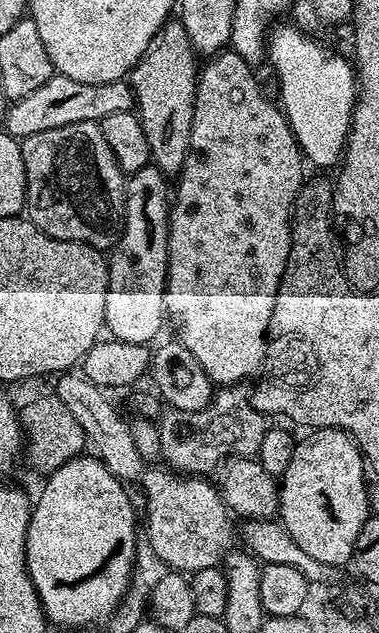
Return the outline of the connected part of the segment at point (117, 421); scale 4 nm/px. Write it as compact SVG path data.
M65 371L59 374L55 381L56 389L54 389L54 395L68 408L70 415L74 415L74 419L78 419L87 444L91 448L92 445L96 448L93 449L95 456L100 458L101 463L119 481L131 483L135 477L143 475L144 469L148 469L144 473L144 493L148 496L148 526L146 526L146 532L150 539L150 547L154 547L158 559L162 559L167 563L169 570L183 571L188 575L203 569L217 568L229 552L230 546L228 544L232 541L233 521L230 516L230 510L224 504L224 499L220 496L217 486L213 482L211 485L208 479L199 479L194 475L180 476L172 474L164 467L161 467L162 469L156 469L160 467L146 468L145 461L138 455L138 447L134 447L131 424L127 420L124 422L119 411L108 402L109 394L105 390L94 384L90 378L84 376L83 372L80 371Z

